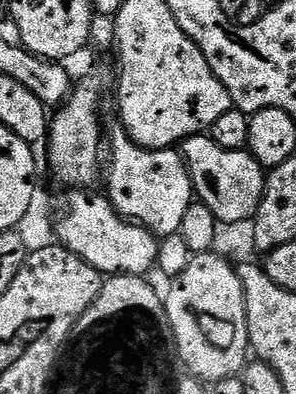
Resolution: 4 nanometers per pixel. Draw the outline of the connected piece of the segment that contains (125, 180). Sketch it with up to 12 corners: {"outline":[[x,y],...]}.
{"outline":[[111,129],[105,196],[159,239],[193,204],[178,148]]}

